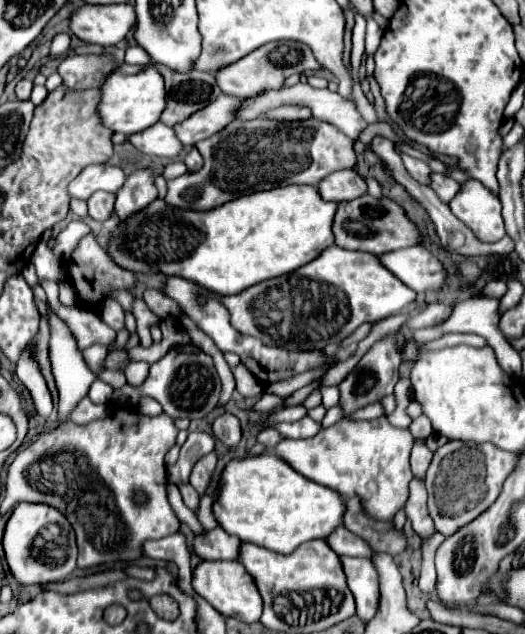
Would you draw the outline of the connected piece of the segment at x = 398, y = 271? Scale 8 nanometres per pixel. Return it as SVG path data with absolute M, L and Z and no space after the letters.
M423 245L387 251L379 255L379 263L417 295L437 291L445 283L445 269Z

